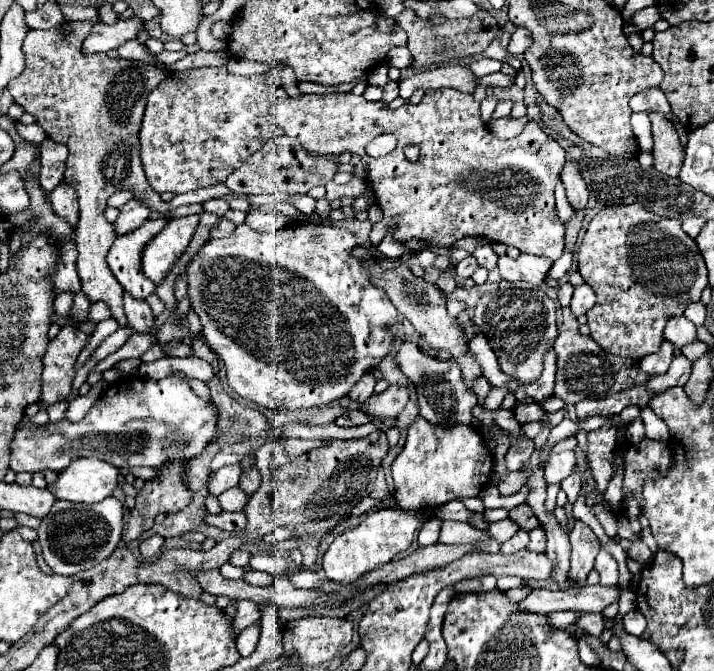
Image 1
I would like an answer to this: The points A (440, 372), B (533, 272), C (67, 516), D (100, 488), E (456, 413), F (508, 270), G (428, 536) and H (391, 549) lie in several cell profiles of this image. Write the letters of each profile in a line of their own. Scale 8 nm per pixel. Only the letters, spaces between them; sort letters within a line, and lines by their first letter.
A E
B F
C
D
G
H

